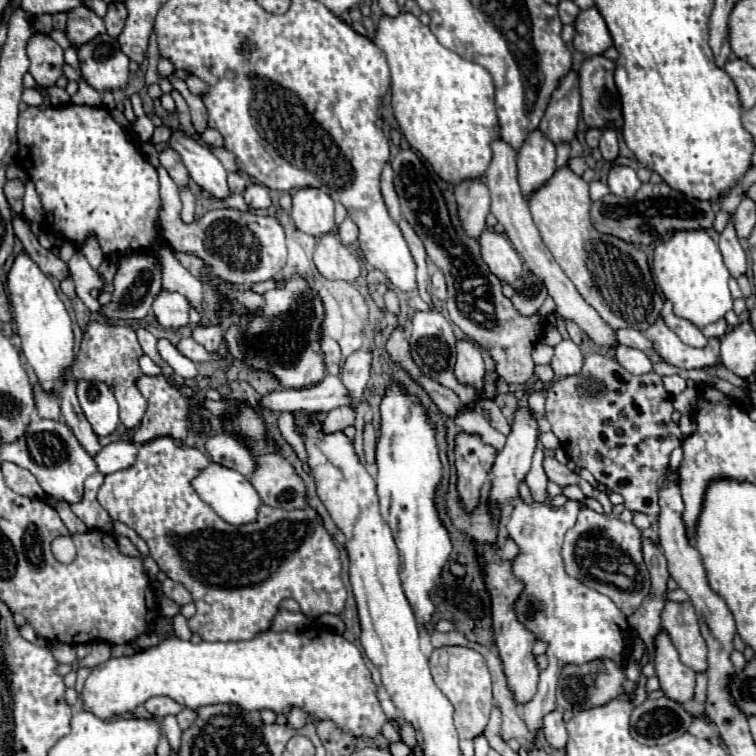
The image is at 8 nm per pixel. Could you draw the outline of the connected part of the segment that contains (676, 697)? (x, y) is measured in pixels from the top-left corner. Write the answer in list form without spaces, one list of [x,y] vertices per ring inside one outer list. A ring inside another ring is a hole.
[[[658,632],[658,638],[656,638],[654,666],[656,666],[656,676],[660,680],[660,688],[664,696],[668,696],[678,704],[694,700],[696,672],[680,662],[676,648],[662,632]]]

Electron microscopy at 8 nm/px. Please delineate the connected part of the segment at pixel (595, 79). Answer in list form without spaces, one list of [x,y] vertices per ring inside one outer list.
[[[592,56],[580,64],[578,74],[584,122],[590,128],[606,128],[622,116],[620,94],[614,84],[614,62],[604,56]]]

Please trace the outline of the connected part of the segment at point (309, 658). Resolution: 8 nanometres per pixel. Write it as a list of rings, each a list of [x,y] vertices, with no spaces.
[[[324,626],[304,632],[268,630],[242,642],[192,644],[176,636],[166,638],[156,648],[98,664],[86,678],[82,710],[108,722],[154,696],[168,696],[190,710],[228,702],[244,710],[268,708],[278,714],[298,706],[320,720],[334,720],[354,736],[376,736],[386,724],[360,650]]]

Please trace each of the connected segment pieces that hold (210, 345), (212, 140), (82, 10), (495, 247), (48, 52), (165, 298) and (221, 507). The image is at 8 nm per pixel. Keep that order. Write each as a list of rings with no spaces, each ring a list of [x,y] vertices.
[[[208,324],[208,326],[198,326],[192,330],[192,338],[202,344],[208,352],[216,352],[218,344],[222,342],[222,328],[216,324]]]
[[[206,128],[206,130],[200,134],[200,138],[202,138],[202,142],[208,144],[208,146],[214,146],[214,148],[222,146],[222,136],[220,136],[220,132],[214,130],[214,128]]]
[[[78,6],[68,12],[68,26],[66,36],[72,42],[72,46],[80,46],[82,42],[88,42],[90,38],[106,32],[104,20],[88,6]]]
[[[484,230],[478,238],[482,260],[488,264],[490,272],[502,282],[512,284],[522,276],[522,258],[504,234],[494,230]]]
[[[34,34],[28,42],[30,74],[38,86],[50,88],[62,76],[64,50],[46,34]]]
[[[162,290],[154,300],[154,314],[164,328],[178,330],[190,326],[190,304],[182,294]]]
[[[210,462],[206,468],[202,468],[198,472],[196,478],[192,478],[192,488],[198,492],[198,496],[210,504],[214,508],[214,512],[230,522],[230,524],[248,524],[248,522],[254,522],[256,518],[256,508],[262,504],[258,492],[254,490],[254,486],[236,470],[230,470],[222,464],[216,464],[216,462]]]

